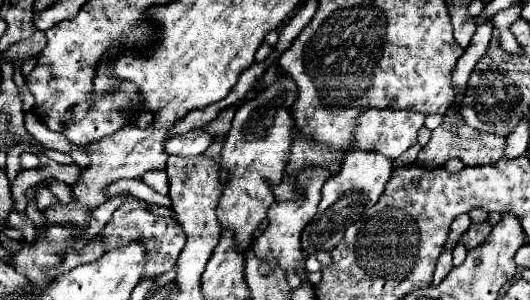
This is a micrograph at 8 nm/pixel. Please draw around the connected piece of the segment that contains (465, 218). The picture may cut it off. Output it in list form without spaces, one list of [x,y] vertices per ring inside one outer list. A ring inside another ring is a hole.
[[[467,213],[458,216],[451,224],[450,233],[445,244],[445,248],[453,250],[461,234],[466,232],[470,225],[471,220]]]

